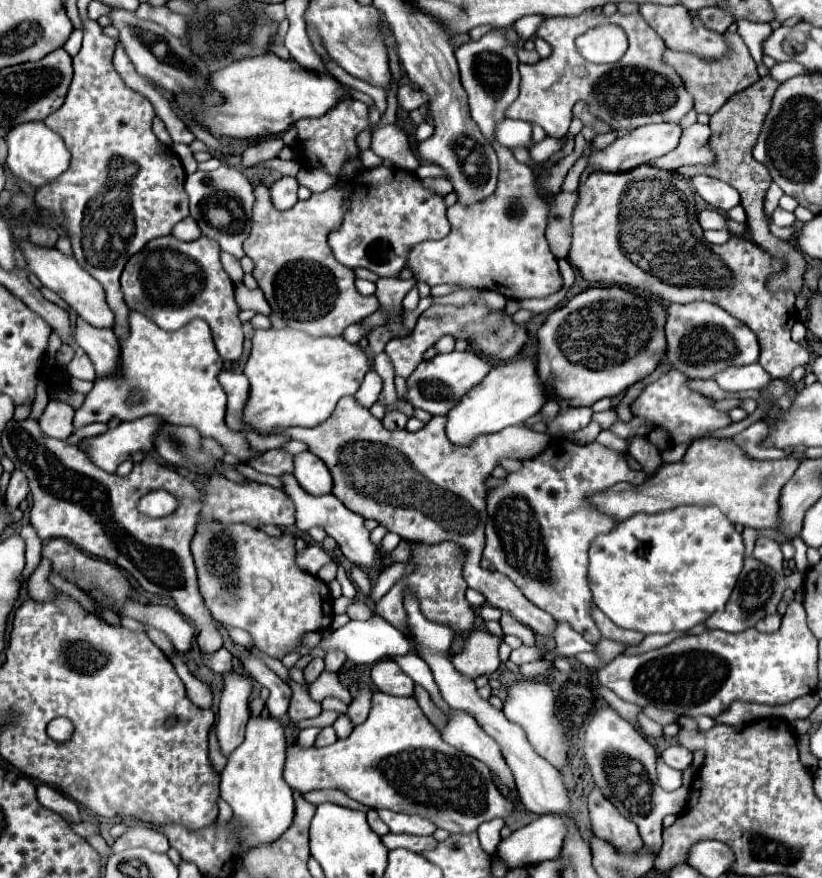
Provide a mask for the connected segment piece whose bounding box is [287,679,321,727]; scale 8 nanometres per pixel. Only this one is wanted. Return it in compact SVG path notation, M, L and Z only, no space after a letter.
M291 679L287 683L293 689L293 701L291 701L291 707L289 707L289 717L291 717L291 725L289 727L295 727L297 721L301 721L301 719L317 717L321 713L321 705L315 703L309 697L309 691L301 683L295 683Z

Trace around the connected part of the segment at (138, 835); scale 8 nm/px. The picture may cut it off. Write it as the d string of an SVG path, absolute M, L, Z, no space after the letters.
M133 825L133 827L129 827L129 831L125 835L115 839L115 843L111 845L110 856L113 853L121 853L129 847L147 847L155 853L167 853L169 841L163 833L157 833L155 829L151 829L147 825Z

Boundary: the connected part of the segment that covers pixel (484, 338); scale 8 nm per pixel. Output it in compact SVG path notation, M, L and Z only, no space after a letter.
M431 305L427 311L421 313L417 319L417 325L411 335L403 339L391 339L385 345L385 353L391 357L395 373L403 379L407 379L417 365L423 361L423 353L435 345L443 335L453 335L455 339L465 339L469 345L473 345L479 353L487 357L499 357L499 359L513 359L521 353L523 345L527 343L527 331L523 325L515 325L511 321L511 315L489 311L485 305L467 305L467 307L453 307L453 305Z

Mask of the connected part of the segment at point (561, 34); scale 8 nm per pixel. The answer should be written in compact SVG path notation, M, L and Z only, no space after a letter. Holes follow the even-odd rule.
M589 11L577 17L547 17L535 35L551 45L551 55L533 65L519 65L521 93L507 109L509 119L531 121L541 125L549 137L563 137L571 125L571 109L577 101L583 101L593 117L609 123L615 131L631 131L647 123L679 123L681 117L693 109L693 97L689 97L685 85L681 85L681 77L661 59L665 43L639 13L615 13L605 17ZM589 23L613 23L627 33L629 49L621 61L597 65L577 53L575 39L591 27Z

